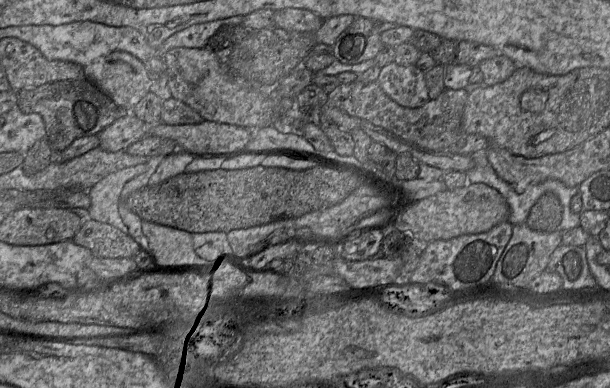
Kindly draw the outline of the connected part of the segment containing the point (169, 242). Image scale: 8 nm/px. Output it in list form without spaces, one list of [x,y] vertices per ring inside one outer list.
[[[142,220],[141,222],[141,229],[143,236],[146,238],[147,245],[148,245],[148,253],[150,254],[150,262],[156,266],[166,266],[166,265],[174,265],[174,264],[185,264],[185,263],[201,263],[203,261],[196,258],[191,250],[191,246],[189,246],[189,236],[190,232],[186,232],[183,230],[179,230],[176,228],[156,224],[153,222],[148,222]]]

